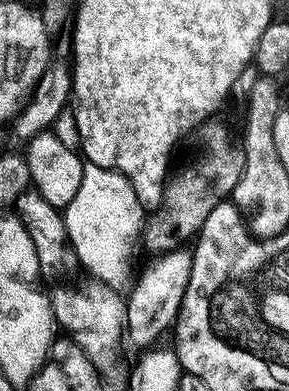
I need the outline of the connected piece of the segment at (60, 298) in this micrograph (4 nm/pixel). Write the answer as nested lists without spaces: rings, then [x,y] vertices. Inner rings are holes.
[[[86,279],[86,284],[76,288],[73,284],[65,284],[57,288],[49,296],[49,305],[53,307],[53,319],[56,327],[61,328],[68,339],[74,340],[91,358],[97,371],[108,374],[117,360],[117,355],[123,350],[123,337],[125,336],[125,306],[126,297],[120,291],[99,280]]]

